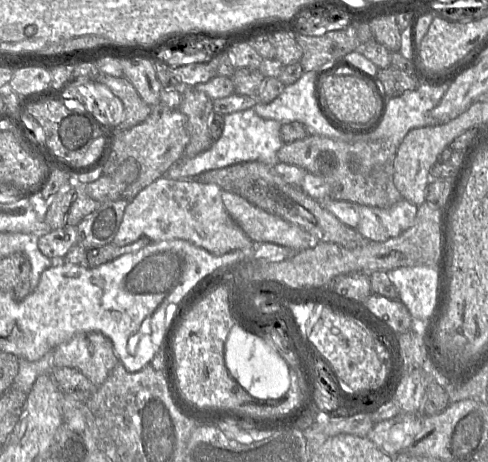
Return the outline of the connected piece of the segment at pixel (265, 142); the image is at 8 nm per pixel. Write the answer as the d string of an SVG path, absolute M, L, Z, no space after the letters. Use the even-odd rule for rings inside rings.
M253 108L225 115L223 131L218 140L214 141L208 150L191 159L181 158L164 176L173 180L193 178L210 170L252 161L274 166L278 163L277 152L284 144L280 136L280 128L280 122L260 117Z

